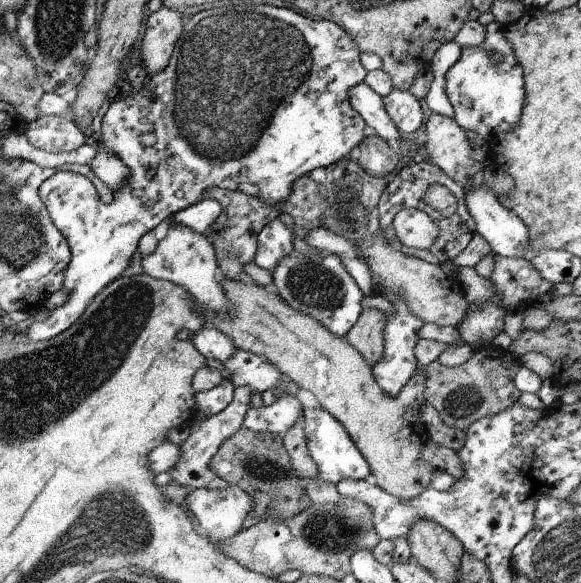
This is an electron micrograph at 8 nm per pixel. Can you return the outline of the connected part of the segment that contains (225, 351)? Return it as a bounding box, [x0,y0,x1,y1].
[189,324,238,363]

